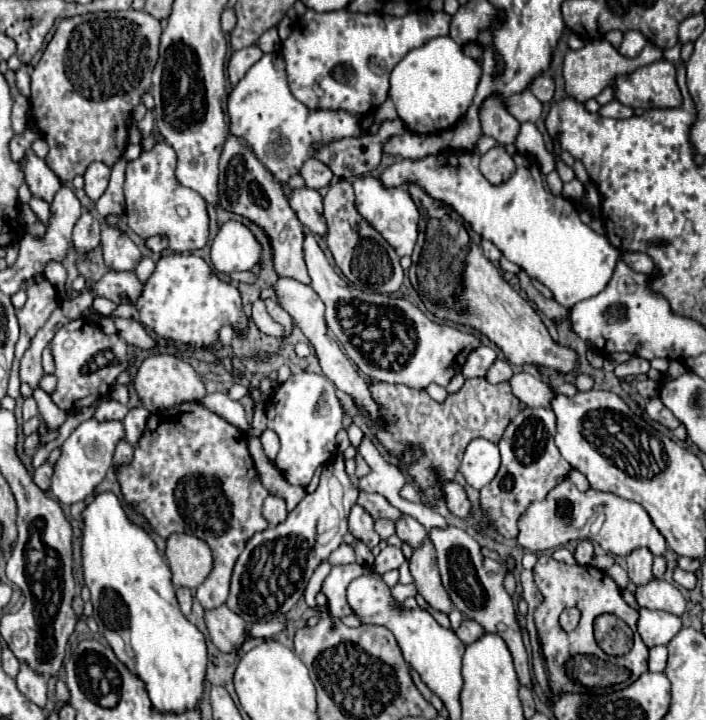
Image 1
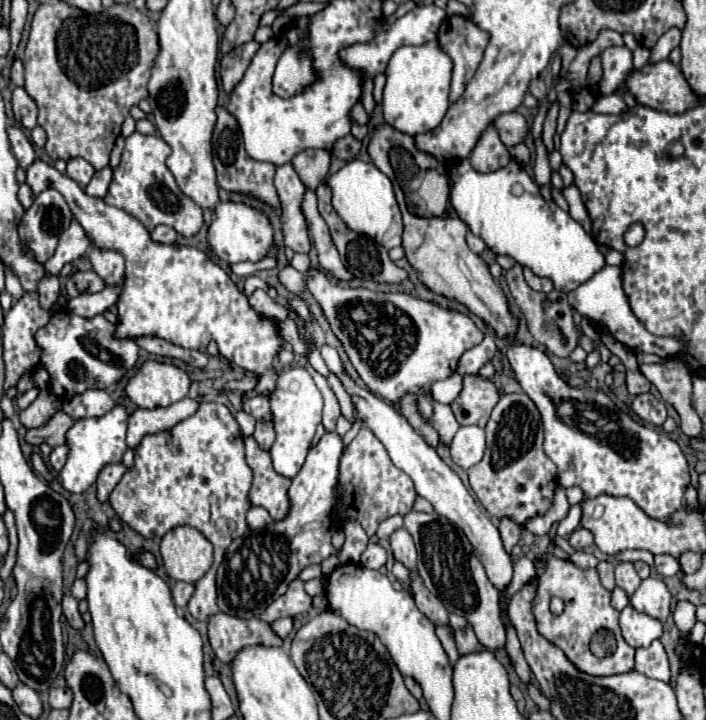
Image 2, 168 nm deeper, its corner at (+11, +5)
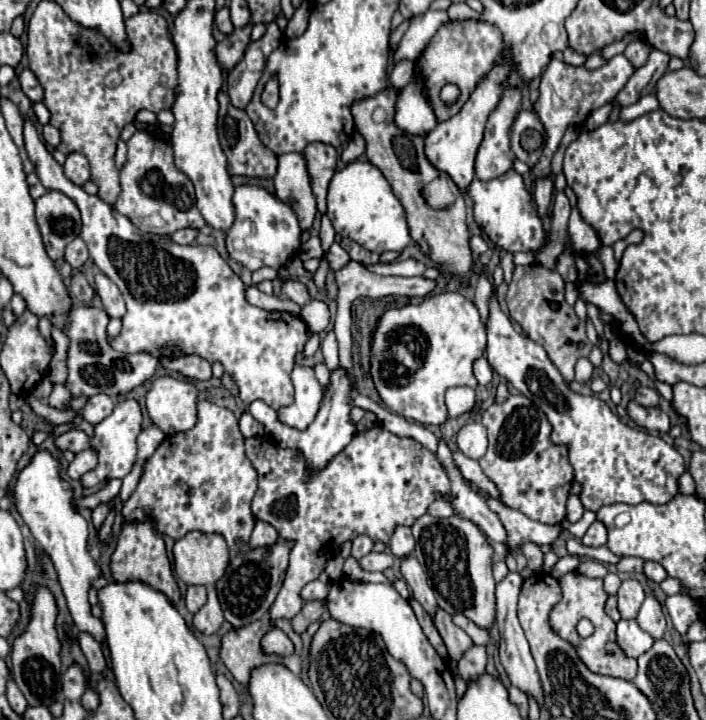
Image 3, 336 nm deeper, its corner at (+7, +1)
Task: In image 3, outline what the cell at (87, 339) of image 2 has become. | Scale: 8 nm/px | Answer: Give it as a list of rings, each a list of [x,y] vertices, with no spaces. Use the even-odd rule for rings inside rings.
[[[92,305],[74,307],[70,313],[70,323],[64,331],[70,337],[70,349],[68,349],[68,361],[66,361],[68,363],[66,387],[70,389],[74,397],[80,397],[80,395],[92,397],[98,393],[104,393],[110,397],[126,395],[134,387],[152,379],[158,367],[158,359],[148,353],[126,355],[126,353],[112,349],[112,345],[108,343],[108,335],[106,335],[108,321],[110,317],[106,315],[106,311],[92,307]]]

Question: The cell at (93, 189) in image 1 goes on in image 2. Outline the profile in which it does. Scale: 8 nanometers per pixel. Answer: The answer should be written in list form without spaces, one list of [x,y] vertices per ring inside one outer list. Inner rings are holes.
[[[74,157],[68,161],[68,169],[66,169],[66,175],[70,179],[74,179],[82,189],[86,189],[86,185],[90,183],[92,175],[96,173],[96,169],[82,157]]]

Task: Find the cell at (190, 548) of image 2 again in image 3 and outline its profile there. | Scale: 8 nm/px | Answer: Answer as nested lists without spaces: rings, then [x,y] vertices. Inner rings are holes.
[[[190,531],[174,545],[174,569],[186,585],[214,585],[228,561],[230,549],[218,533]]]

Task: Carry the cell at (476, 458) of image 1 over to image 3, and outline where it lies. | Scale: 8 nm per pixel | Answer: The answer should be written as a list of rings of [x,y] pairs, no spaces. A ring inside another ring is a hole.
[[[470,421],[458,431],[458,449],[470,459],[480,459],[486,453],[488,439],[480,421]]]

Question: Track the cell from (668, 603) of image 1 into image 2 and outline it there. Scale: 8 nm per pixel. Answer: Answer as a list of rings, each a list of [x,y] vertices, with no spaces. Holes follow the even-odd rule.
[[[648,577],[630,597],[630,605],[636,611],[648,613],[660,621],[666,621],[672,613],[672,593],[660,577]]]

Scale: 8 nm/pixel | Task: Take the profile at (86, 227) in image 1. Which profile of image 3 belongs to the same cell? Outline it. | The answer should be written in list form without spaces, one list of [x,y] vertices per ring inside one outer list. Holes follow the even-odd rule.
[[[76,237],[76,239],[66,247],[64,261],[68,261],[74,269],[80,269],[80,267],[88,261],[88,249],[86,249],[86,243],[82,241],[82,237]]]

